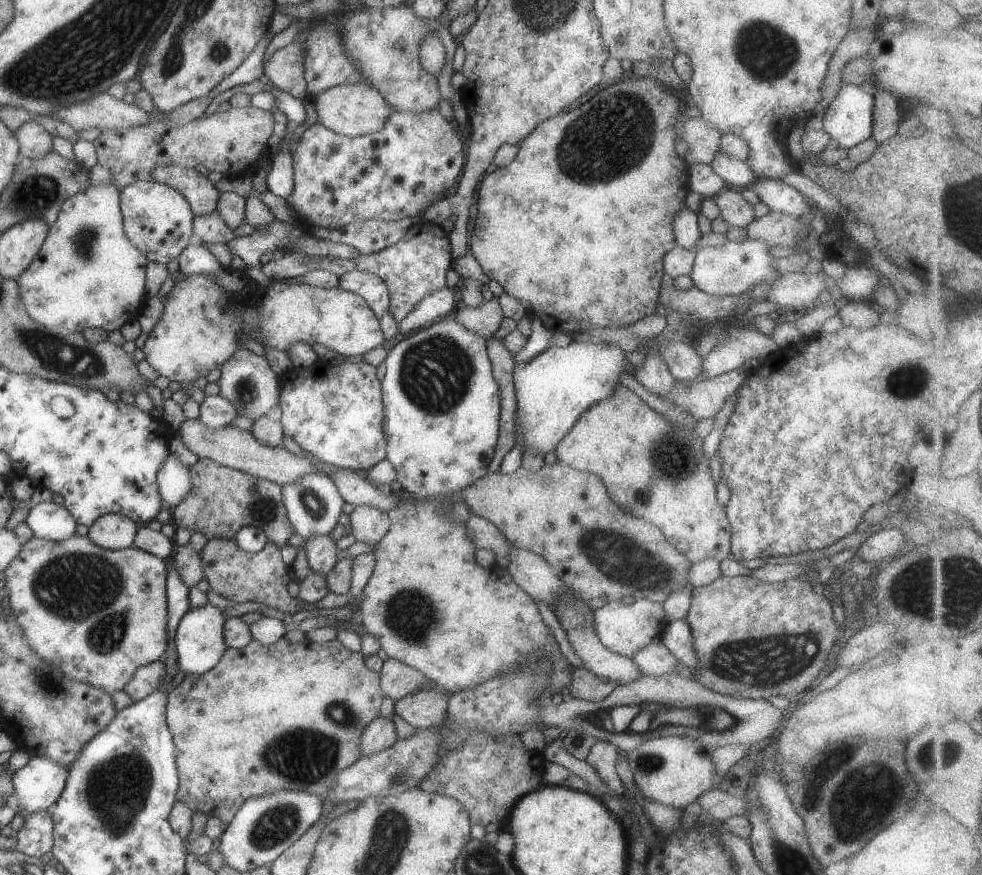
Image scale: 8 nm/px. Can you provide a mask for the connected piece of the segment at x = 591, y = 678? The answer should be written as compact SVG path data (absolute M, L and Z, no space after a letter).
M581 666L574 668L567 688L569 689L570 696L574 699L600 701L616 686L616 682L599 678L587 669L584 670Z

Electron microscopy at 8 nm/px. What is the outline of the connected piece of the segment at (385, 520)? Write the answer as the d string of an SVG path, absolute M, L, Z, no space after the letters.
M355 505L348 517L354 540L370 545L375 544L390 527L388 512L372 506Z

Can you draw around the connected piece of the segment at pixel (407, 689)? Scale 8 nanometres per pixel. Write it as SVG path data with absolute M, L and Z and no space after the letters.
M395 659L385 660L378 675L382 696L392 701L416 693L421 687L433 687L430 680L417 669Z

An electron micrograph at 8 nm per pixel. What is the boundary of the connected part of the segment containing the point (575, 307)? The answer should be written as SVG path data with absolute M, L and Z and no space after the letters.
M651 77L619 80L599 90L581 106L557 114L541 122L518 144L515 158L507 166L497 167L486 174L477 190L477 214L469 234L468 249L479 263L483 274L495 280L499 286L514 299L517 299L529 317L538 318L552 333L571 333L572 335L594 328L617 328L628 325L659 310L658 294L662 283L662 256L674 247L672 222L684 206L688 194L688 167L686 158L680 158L673 146L677 139L675 124L681 119L679 100L655 82Z

